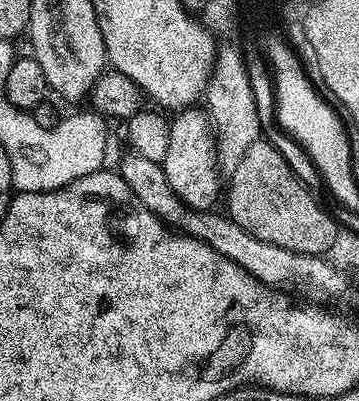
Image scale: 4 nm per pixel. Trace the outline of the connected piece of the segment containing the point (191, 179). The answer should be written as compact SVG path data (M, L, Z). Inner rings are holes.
M186 109L179 112L176 119L174 117L171 120L169 152L166 153L162 164L166 179L175 195L188 209L195 212L207 212L212 207L211 203L215 201L220 189L220 182L222 182L216 164L216 150L215 142L212 140L212 131L208 126L205 114L201 113L196 112L196 109Z

